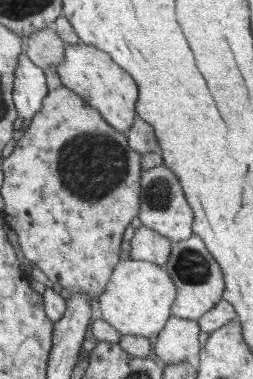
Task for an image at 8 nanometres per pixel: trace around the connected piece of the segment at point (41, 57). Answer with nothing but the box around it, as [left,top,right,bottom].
[27,26,66,69]

